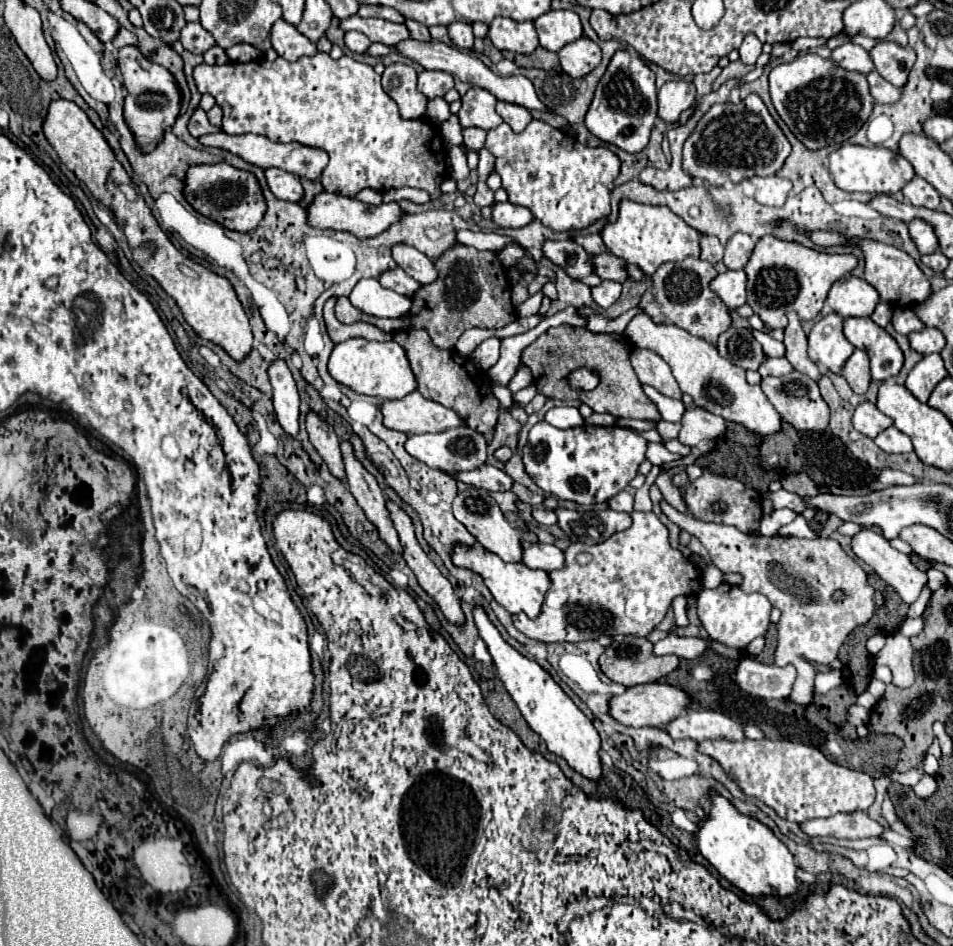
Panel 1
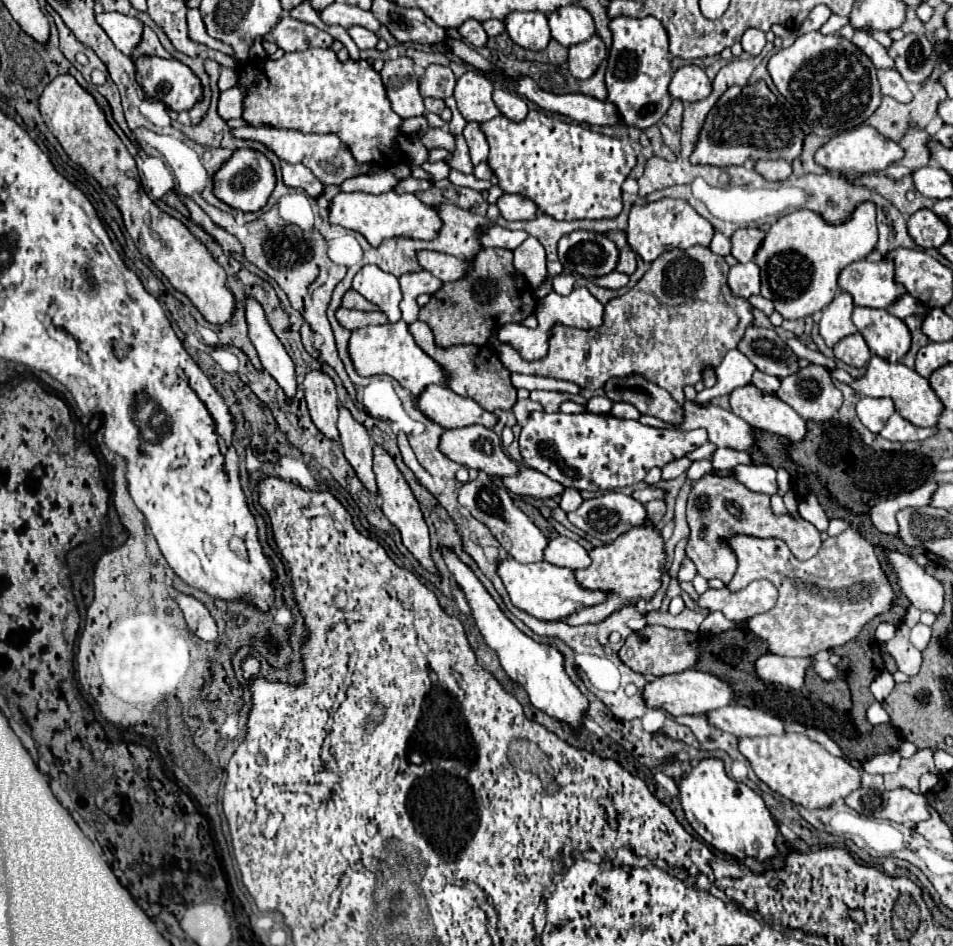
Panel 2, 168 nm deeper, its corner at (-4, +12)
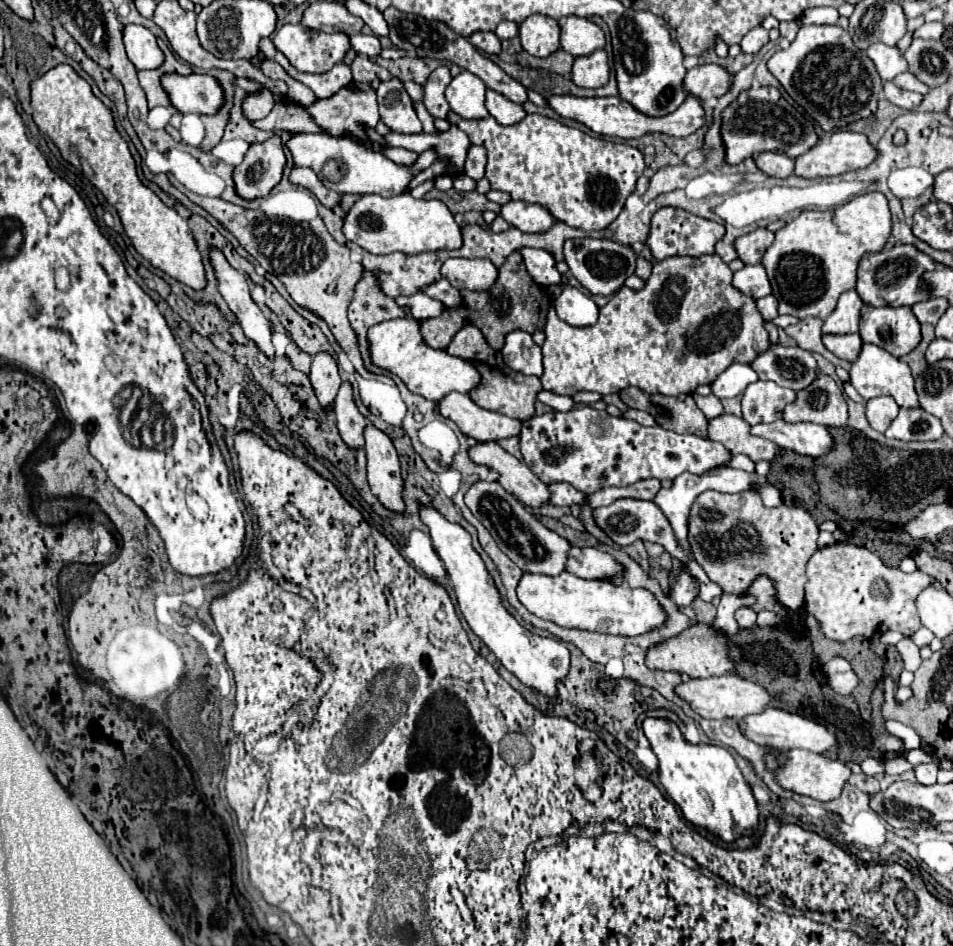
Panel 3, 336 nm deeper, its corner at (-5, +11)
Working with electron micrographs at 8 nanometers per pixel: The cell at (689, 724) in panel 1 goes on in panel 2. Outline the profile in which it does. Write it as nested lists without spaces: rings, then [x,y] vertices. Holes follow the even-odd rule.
[[[727,705],[705,713],[709,725],[733,733],[735,737],[757,737],[783,733],[783,721],[771,717],[759,709],[747,709],[741,705]]]

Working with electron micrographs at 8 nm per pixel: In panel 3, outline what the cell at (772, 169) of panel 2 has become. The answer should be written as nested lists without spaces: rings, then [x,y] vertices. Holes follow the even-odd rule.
[[[760,152],[756,156],[756,166],[768,176],[788,178],[792,174],[794,160],[790,160],[786,154],[778,154],[778,152]]]

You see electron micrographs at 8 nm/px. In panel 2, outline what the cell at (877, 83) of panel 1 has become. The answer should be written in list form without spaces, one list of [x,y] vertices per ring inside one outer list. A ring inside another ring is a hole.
[[[879,69],[877,77],[879,77],[879,85],[881,85],[883,95],[889,95],[901,103],[911,101],[913,93],[911,93],[909,85],[903,81],[903,77],[895,69]]]

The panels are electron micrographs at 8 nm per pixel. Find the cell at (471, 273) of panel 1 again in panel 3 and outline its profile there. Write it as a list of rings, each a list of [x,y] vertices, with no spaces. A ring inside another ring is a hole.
[[[518,252],[510,254],[508,262],[504,262],[504,266],[498,272],[500,274],[498,274],[496,286],[490,292],[468,292],[466,290],[462,292],[462,306],[454,310],[444,310],[440,318],[428,318],[420,324],[422,336],[428,342],[428,346],[444,350],[452,342],[454,334],[464,324],[474,324],[476,328],[480,328],[492,350],[502,350],[504,338],[514,330],[524,330],[528,334],[544,330],[552,296],[548,294],[548,290],[532,282],[522,256]]]

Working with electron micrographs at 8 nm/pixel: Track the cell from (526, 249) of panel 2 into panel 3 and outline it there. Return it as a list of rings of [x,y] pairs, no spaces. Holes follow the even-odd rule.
[[[718,254],[700,258],[674,256],[656,262],[646,286],[642,290],[632,290],[626,286],[620,288],[612,300],[600,308],[600,316],[594,326],[568,326],[556,316],[554,306],[550,306],[544,334],[542,386],[544,390],[560,396],[574,396],[584,390],[618,394],[630,386],[640,388],[646,394],[692,394],[700,384],[712,384],[718,374],[734,362],[752,364],[754,358],[766,352],[770,346],[764,318],[756,308],[756,300],[732,286],[732,270]]]

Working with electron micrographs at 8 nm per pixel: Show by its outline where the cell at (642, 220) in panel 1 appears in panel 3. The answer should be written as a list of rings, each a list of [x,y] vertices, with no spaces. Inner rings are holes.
[[[660,208],[652,218],[652,228],[646,246],[654,254],[656,260],[664,260],[670,256],[692,256],[698,258],[702,254],[714,254],[714,244],[726,234],[724,224],[718,224],[714,220],[698,218],[684,210],[674,208]]]

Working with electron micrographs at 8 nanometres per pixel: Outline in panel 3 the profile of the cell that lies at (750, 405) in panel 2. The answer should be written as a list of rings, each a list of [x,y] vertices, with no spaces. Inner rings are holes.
[[[776,420],[772,424],[756,424],[750,428],[754,436],[766,438],[778,444],[784,450],[792,450],[802,456],[820,458],[834,448],[834,438],[826,426],[812,422],[788,424],[784,420]]]

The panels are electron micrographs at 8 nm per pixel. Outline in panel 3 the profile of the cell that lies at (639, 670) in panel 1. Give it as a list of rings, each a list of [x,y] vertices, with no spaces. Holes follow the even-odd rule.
[[[694,624],[680,638],[670,638],[648,652],[648,666],[660,670],[676,670],[690,678],[708,678],[734,674],[734,660],[728,656],[728,638],[706,624]]]

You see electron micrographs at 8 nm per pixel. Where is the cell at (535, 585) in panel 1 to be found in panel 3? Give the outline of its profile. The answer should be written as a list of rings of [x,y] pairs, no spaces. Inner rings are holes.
[[[570,572],[560,576],[524,574],[518,586],[520,602],[538,618],[552,620],[558,626],[594,630],[616,636],[642,636],[666,624],[668,614],[652,592],[646,588],[616,586],[608,580],[584,580]]]

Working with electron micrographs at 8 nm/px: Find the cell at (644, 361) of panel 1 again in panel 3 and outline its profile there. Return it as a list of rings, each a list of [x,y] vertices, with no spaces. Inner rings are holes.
[[[692,394],[696,398],[696,404],[700,406],[700,410],[704,412],[704,416],[708,420],[712,418],[718,418],[724,414],[724,406],[720,404],[720,398],[716,398],[714,394],[708,394],[708,396],[698,396],[698,394]]]

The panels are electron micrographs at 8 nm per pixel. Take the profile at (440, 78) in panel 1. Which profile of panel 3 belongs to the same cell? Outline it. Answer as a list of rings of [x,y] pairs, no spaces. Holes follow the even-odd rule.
[[[438,66],[428,82],[424,84],[424,106],[426,110],[432,114],[432,118],[448,118],[448,112],[450,112],[450,106],[444,98],[444,90],[448,86],[448,82],[452,80],[450,76],[450,70],[448,66]]]

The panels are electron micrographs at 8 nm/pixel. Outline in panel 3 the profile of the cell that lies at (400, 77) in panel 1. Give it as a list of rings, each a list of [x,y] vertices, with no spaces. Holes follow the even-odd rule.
[[[392,78],[390,82],[382,82],[376,90],[380,120],[398,134],[420,134],[422,124],[412,108],[412,98],[406,94],[402,82]]]

